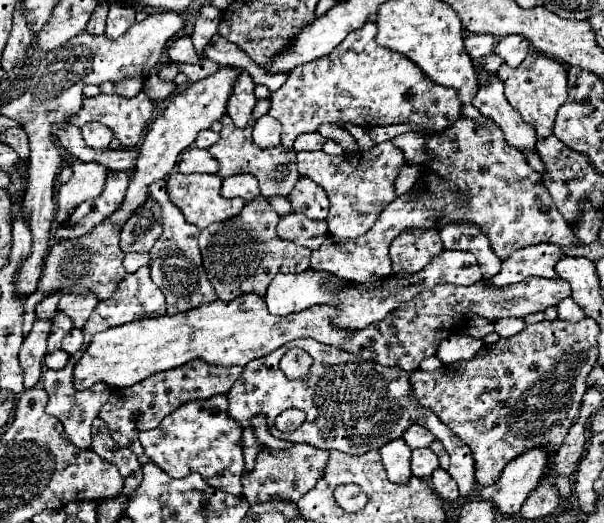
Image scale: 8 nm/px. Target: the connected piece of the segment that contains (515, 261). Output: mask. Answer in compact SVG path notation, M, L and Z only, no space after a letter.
M542 243L534 247L524 247L512 253L508 259L502 261L502 271L490 279L490 287L506 287L512 283L520 283L528 277L546 277L558 279L556 261L564 257L564 251L558 245Z

